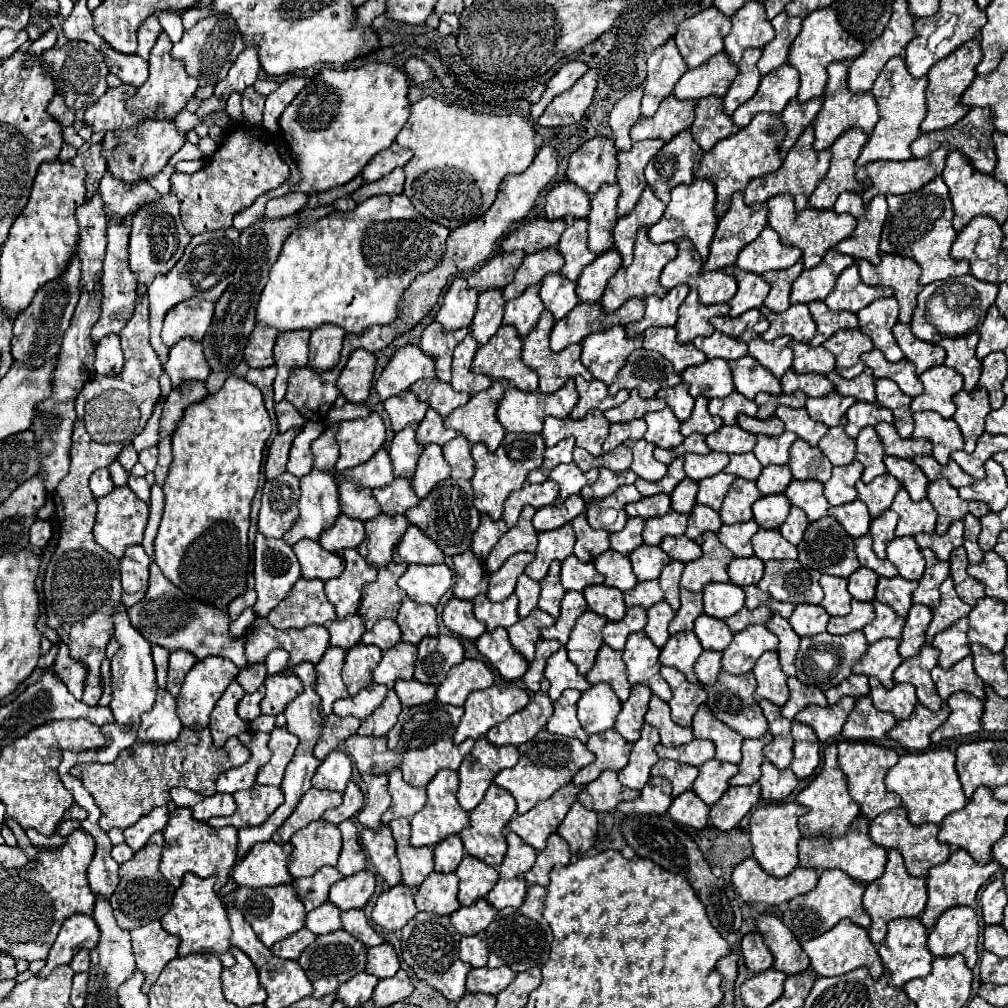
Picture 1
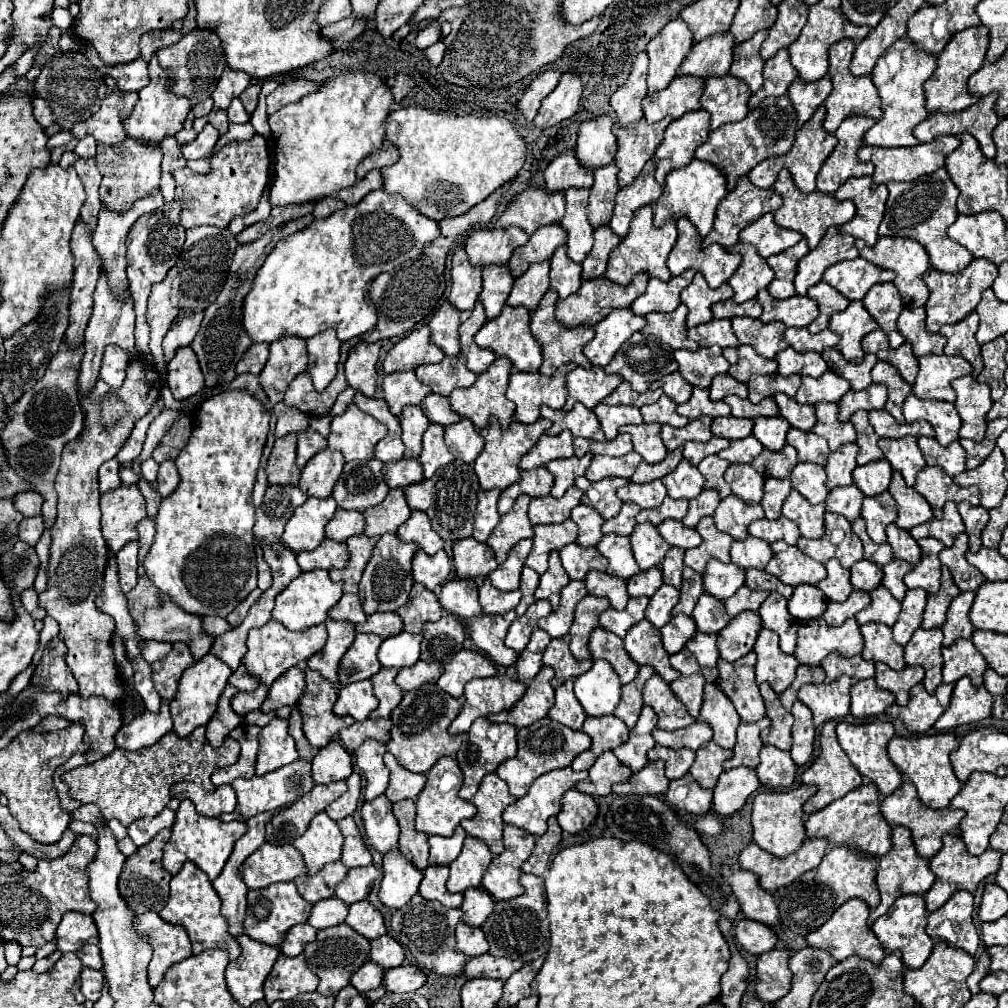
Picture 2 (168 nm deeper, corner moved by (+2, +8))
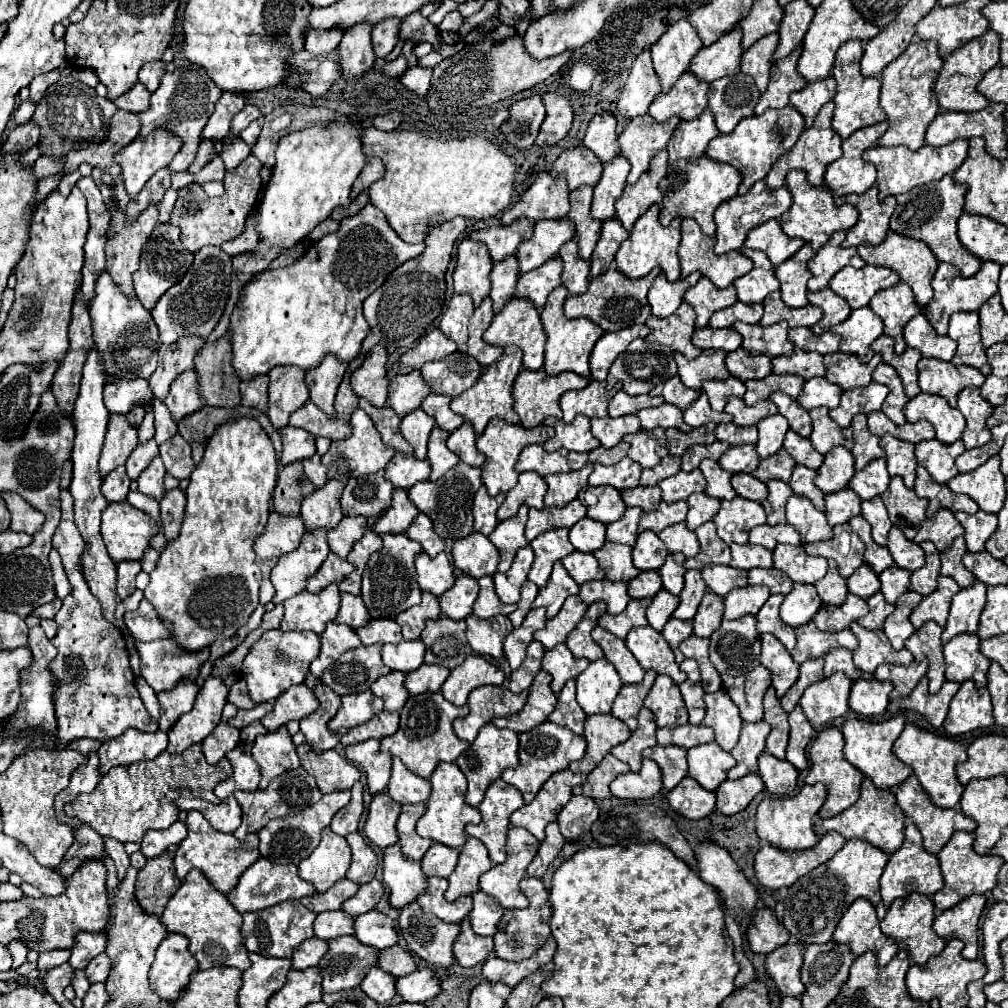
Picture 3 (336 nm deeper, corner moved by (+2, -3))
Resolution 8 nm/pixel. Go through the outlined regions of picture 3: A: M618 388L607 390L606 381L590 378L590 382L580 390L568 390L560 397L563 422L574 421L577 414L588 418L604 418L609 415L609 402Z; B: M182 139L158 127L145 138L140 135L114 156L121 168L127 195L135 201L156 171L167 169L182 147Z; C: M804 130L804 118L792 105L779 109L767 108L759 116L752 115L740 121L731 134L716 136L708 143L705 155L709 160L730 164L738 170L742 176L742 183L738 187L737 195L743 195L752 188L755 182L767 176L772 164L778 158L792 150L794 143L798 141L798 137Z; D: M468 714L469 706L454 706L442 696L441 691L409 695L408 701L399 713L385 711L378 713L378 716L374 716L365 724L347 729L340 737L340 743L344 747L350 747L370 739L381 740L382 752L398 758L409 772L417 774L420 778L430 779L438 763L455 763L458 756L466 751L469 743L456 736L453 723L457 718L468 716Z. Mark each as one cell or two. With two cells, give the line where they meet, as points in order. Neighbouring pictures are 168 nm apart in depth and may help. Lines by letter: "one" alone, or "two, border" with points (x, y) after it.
A: one
B: one
C: one
D: two, border (399, 713), (396, 731), (393, 734), (387, 735), (381, 741)

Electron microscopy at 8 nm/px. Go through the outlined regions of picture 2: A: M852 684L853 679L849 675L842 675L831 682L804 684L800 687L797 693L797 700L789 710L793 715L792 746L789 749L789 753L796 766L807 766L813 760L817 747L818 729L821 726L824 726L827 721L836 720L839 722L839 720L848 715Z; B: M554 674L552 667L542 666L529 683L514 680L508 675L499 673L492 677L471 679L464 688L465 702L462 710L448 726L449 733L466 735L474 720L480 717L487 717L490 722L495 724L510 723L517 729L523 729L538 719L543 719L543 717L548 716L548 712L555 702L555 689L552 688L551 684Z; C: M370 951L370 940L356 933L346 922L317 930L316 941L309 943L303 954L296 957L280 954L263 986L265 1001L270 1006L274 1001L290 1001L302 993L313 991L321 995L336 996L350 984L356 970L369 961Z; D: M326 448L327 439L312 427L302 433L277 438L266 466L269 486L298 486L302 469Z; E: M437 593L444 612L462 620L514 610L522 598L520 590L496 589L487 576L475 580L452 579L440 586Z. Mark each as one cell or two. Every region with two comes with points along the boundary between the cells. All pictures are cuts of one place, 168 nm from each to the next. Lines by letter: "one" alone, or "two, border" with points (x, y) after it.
A: two, border (797, 700), (799, 699), (810, 710), (812, 722), (818, 728)
B: two, border (527, 683), (523, 694), (512, 706), (498, 712), (491, 712), (486, 716)
C: two, border (303, 953), (307, 966), (318, 978), (317, 990)
D: two, border (297, 434), (296, 463), (301, 469)
E: two, border (475, 580), (479, 605), (483, 613)

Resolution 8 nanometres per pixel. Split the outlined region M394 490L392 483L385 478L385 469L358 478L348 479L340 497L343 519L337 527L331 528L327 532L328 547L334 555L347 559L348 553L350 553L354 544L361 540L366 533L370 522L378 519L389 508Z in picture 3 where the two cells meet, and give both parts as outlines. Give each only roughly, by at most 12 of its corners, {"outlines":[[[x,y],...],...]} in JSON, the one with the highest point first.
{"outlines":[[[385,469],[348,479],[343,517],[371,521],[389,508],[394,490]],[[363,516],[343,517],[327,532],[334,555],[348,553],[366,533],[371,520]]]}

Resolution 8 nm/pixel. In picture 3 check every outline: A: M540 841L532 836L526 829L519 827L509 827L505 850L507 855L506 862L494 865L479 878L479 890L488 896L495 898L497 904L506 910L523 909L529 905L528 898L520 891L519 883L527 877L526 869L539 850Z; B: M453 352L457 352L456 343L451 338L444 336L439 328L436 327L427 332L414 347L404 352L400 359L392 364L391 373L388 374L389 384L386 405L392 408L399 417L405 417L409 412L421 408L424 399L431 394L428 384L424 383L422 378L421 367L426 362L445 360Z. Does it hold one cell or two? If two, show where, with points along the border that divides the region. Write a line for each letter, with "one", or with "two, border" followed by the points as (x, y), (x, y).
A: one
B: two, border (420, 369), (413, 369), (407, 373), (390, 374)

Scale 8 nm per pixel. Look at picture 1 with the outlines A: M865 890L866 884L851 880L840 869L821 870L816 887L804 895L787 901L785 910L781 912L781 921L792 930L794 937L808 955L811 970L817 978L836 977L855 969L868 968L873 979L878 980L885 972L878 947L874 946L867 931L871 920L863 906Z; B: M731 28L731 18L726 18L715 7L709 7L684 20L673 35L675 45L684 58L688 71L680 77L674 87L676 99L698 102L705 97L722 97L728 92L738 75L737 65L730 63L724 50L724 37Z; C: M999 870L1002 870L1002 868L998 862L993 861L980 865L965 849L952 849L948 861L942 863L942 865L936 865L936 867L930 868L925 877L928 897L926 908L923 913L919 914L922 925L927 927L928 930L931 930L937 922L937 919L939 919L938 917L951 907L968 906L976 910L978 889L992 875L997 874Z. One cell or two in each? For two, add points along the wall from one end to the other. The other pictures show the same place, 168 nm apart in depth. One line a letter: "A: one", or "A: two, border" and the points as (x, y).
A: two, border (866, 930), (848, 919), (843, 919), (832, 928), (801, 944)
B: two, border (722, 52), (718, 52), (698, 66), (689, 68)
C: one

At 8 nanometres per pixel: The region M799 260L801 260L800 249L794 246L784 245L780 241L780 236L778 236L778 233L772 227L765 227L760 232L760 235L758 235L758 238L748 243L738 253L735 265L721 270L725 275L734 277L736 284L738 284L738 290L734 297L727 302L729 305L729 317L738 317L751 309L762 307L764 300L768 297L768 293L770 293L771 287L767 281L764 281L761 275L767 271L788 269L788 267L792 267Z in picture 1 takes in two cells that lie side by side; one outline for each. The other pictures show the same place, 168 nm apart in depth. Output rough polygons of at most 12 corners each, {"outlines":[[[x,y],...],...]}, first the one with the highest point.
{"outlines":[[[767,226],[742,248],[735,266],[761,276],[788,269],[800,249]],[[721,270],[736,279],[738,290],[727,302],[729,317],[763,306],[770,285],[756,273]]]}

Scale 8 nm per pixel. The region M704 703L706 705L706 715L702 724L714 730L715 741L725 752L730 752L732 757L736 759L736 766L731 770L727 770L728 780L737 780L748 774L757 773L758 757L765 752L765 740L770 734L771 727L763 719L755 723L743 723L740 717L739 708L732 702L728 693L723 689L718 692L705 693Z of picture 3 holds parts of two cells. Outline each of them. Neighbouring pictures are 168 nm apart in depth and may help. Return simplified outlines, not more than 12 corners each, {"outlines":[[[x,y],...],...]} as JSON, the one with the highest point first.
{"outlines":[[[723,689],[705,693],[702,724],[725,752],[738,744],[743,720]],[[763,719],[743,723],[730,754],[728,780],[757,773],[771,727]]]}

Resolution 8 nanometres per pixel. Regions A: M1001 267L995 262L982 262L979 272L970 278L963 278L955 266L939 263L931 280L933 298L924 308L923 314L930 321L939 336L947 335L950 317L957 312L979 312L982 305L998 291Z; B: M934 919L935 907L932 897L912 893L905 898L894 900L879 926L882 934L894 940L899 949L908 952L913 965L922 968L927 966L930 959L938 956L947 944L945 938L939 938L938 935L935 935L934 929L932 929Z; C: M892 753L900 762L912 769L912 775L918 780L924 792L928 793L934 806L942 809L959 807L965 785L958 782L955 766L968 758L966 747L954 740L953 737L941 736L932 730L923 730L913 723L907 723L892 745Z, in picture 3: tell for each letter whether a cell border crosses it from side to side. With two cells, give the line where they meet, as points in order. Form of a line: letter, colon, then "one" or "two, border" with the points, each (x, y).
A: one
B: one
C: one

